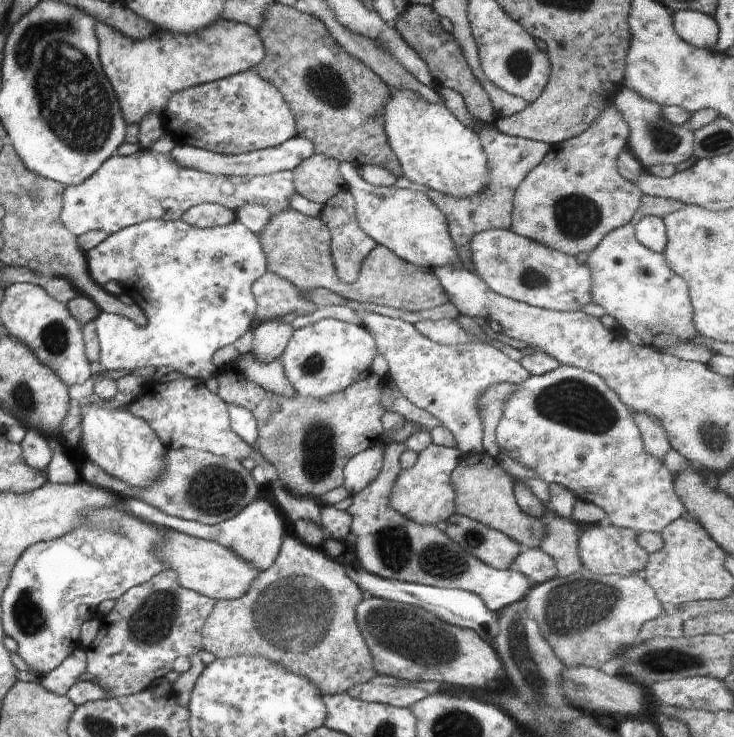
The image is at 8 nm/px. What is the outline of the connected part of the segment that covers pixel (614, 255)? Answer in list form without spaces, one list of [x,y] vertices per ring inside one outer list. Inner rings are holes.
[[[630,220],[624,226],[610,230],[586,258],[585,266],[589,269],[591,279],[591,302],[606,310],[614,317],[619,330],[634,332],[646,346],[662,348],[680,342],[692,343],[690,340],[699,334],[692,322],[692,304],[688,296],[688,285],[678,274],[674,274],[664,258],[664,253],[657,253],[646,248],[635,236],[635,225]]]

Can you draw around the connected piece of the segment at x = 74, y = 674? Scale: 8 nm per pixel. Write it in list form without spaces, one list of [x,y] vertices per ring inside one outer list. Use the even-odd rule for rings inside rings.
[[[76,650],[58,669],[42,679],[42,685],[56,695],[67,695],[68,690],[76,683],[78,676],[85,672],[85,650]]]

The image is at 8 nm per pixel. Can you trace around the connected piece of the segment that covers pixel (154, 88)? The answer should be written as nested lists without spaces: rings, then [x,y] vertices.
[[[225,19],[197,34],[174,35],[156,30],[153,36],[142,41],[130,40],[100,22],[93,28],[98,38],[100,64],[112,82],[128,125],[139,125],[148,113],[162,115],[169,99],[179,91],[253,70],[265,58],[265,49],[256,30]]]

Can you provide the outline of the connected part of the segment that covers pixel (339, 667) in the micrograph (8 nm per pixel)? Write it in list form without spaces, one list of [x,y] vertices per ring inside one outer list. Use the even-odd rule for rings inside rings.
[[[286,532],[276,561],[267,570],[259,572],[259,576],[250,584],[249,589],[242,597],[230,601],[220,600],[215,602],[213,610],[210,612],[202,628],[202,651],[214,654],[216,659],[231,658],[235,655],[261,657],[268,660],[271,664],[278,667],[285,667],[286,671],[292,671],[293,674],[313,683],[313,686],[317,687],[317,690],[321,691],[322,695],[343,694],[358,683],[368,683],[372,678],[379,676],[379,673],[375,670],[375,663],[373,662],[370,650],[356,623],[356,608],[364,598],[366,598],[366,595],[346,576],[345,566],[326,555],[322,549],[303,544],[294,536],[294,532]]]

